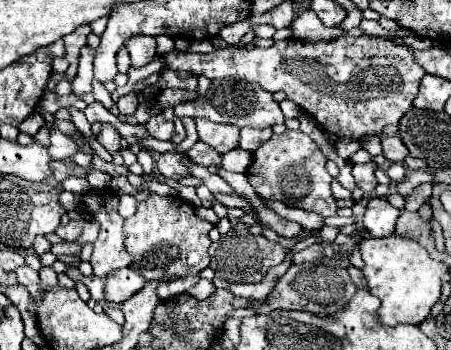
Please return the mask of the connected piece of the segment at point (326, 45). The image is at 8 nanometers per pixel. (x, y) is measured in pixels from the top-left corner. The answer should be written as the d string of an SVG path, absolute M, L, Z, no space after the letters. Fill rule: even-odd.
M341 36L335 40L319 40L319 42L301 42L287 40L275 42L271 48L217 48L211 54L197 52L165 52L161 54L167 70L173 72L191 72L195 76L213 78L239 78L247 82L255 82L269 92L283 90L289 100L299 104L305 112L309 112L325 132L337 138L363 140L371 136L381 136L381 128L387 124L399 124L401 116L413 106L413 100L419 92L419 82L425 76L425 70L415 62L413 50L407 46L399 46L389 40L379 40L371 36Z

